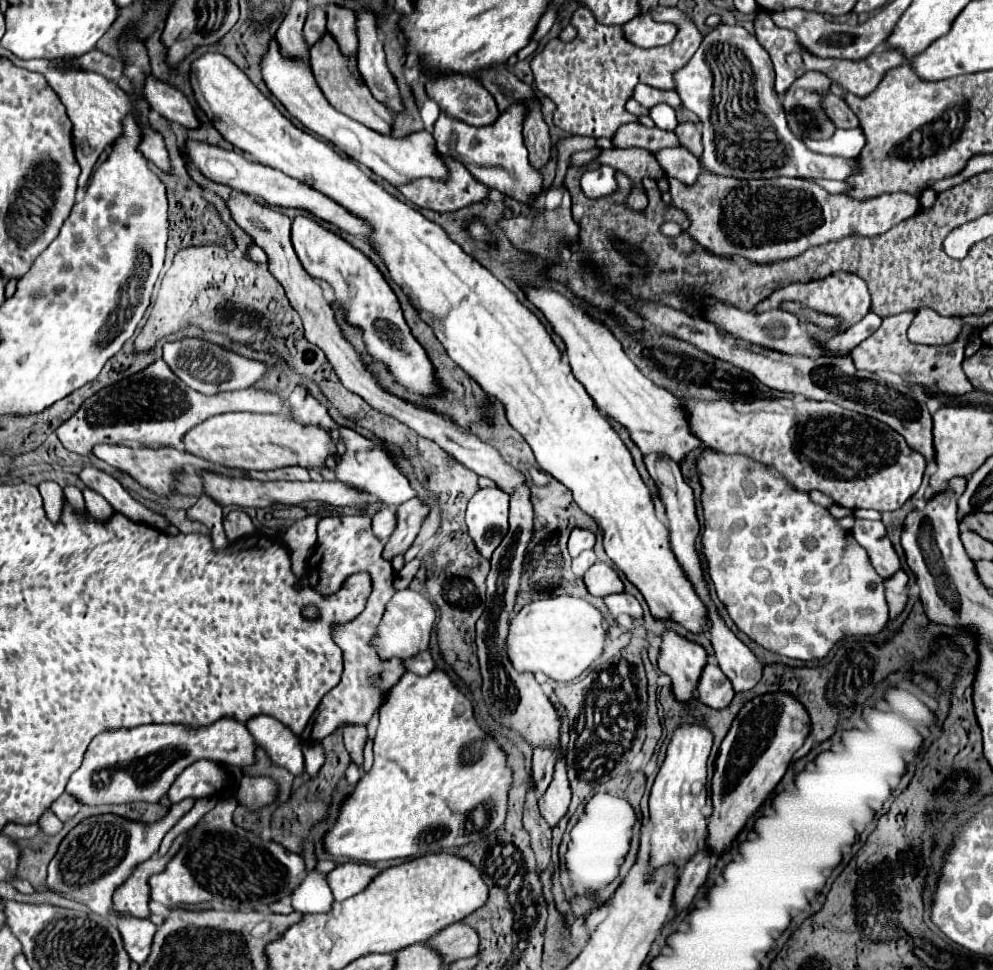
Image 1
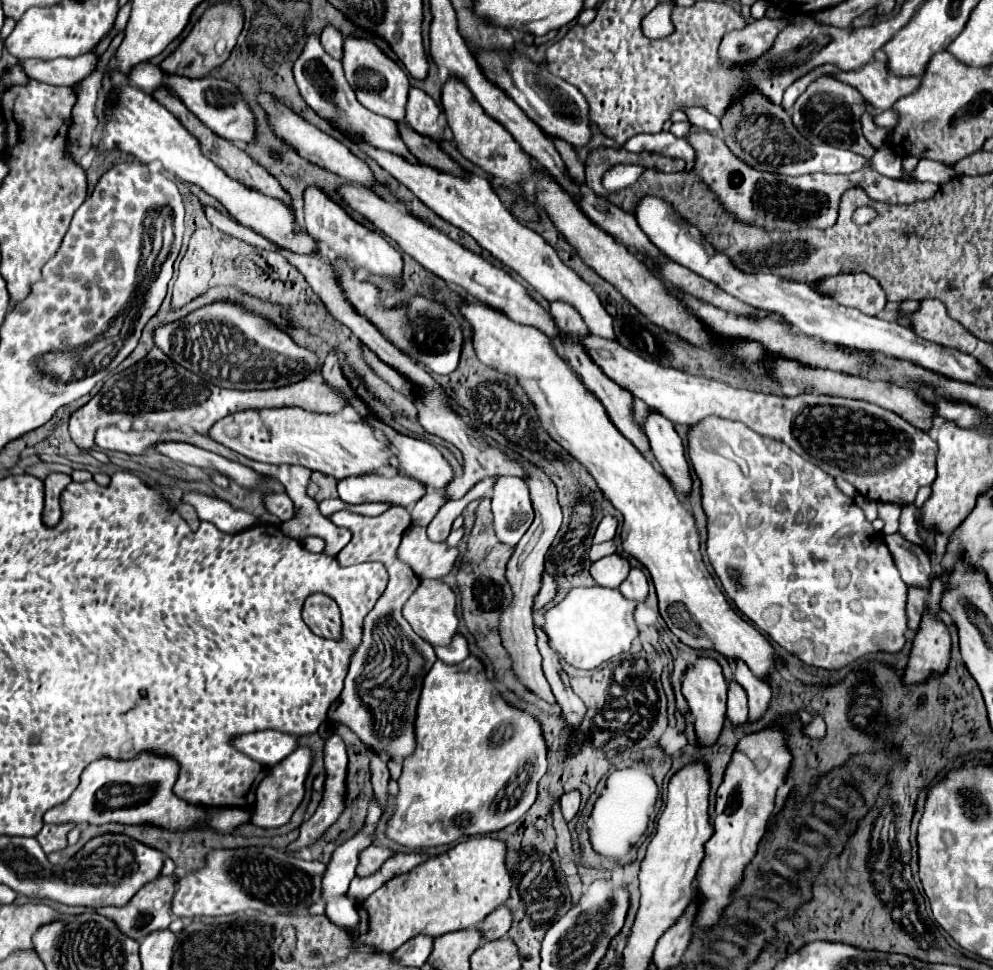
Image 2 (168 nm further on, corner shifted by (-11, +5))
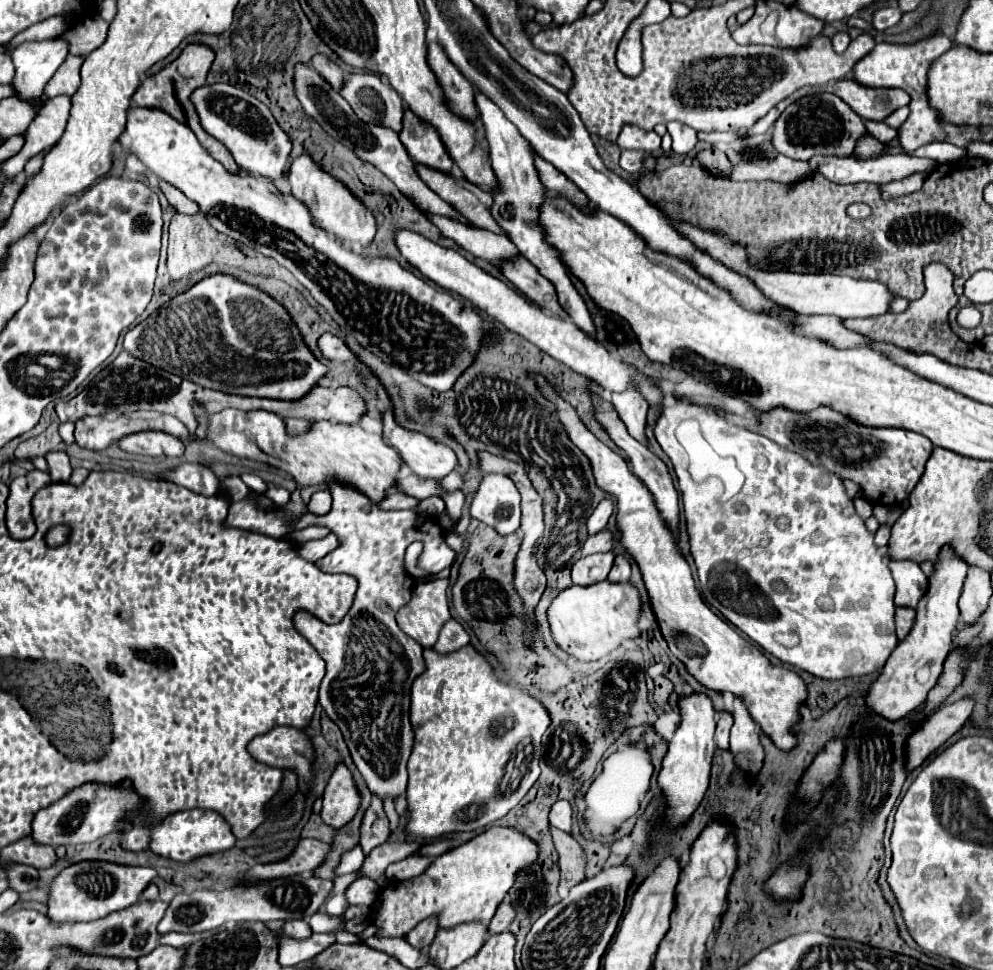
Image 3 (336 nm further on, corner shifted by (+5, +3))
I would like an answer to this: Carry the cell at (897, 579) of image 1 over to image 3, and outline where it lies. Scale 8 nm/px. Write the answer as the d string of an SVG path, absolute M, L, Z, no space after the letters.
M896 607L896 635L900 641L908 635L908 631L914 623L914 615L916 615L916 611L912 607Z

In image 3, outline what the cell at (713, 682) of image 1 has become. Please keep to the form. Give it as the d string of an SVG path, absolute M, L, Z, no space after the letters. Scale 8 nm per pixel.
M718 711L718 725L716 725L716 745L728 749L728 733L732 727L732 715L728 711Z

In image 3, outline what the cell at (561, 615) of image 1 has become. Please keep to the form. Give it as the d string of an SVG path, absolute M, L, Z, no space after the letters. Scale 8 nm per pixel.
M608 581L590 587L572 585L560 591L548 607L548 623L554 643L578 661L598 661L612 653L622 641L640 635L636 625L640 615L640 595L632 585L614 585Z

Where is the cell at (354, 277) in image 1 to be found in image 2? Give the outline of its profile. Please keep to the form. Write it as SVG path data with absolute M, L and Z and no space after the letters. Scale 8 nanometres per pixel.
M316 185L306 187L306 191L304 191L304 225L306 225L306 231L316 241L326 245L334 255L340 255L336 251L344 251L344 257L352 259L356 263L356 267L366 267L372 275L400 279L400 275L402 275L400 253L378 231L370 231L362 223L358 223L354 217L350 217L344 211L344 207L340 207L336 201L332 201Z

